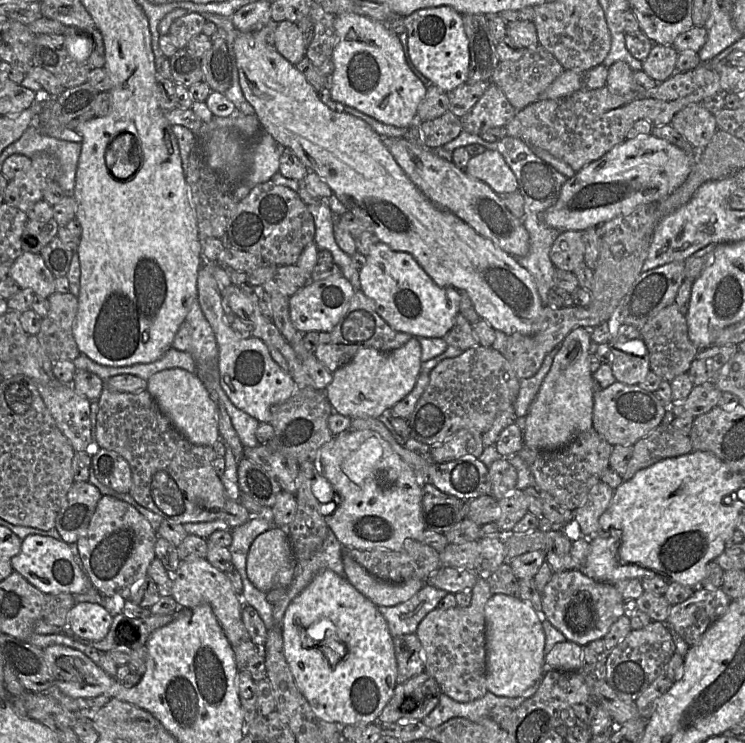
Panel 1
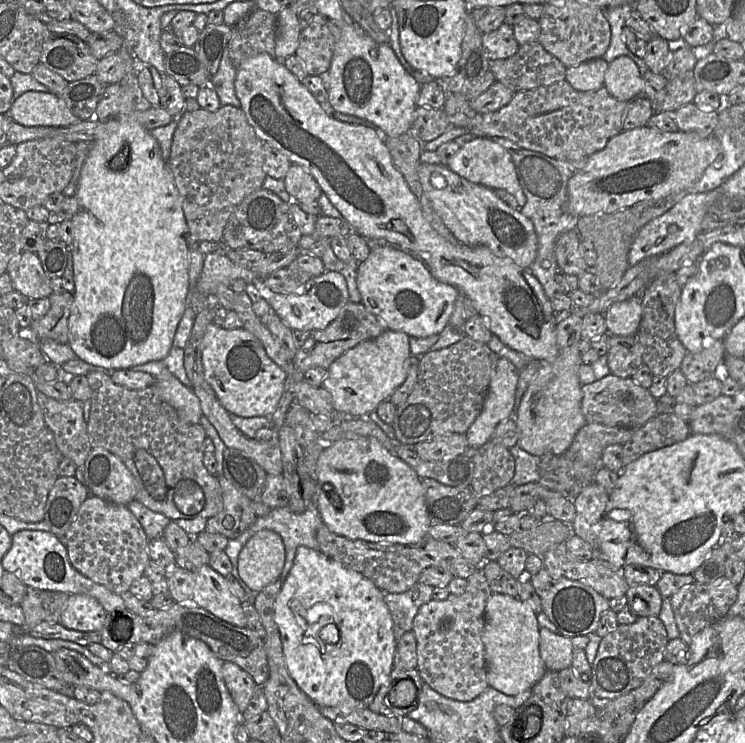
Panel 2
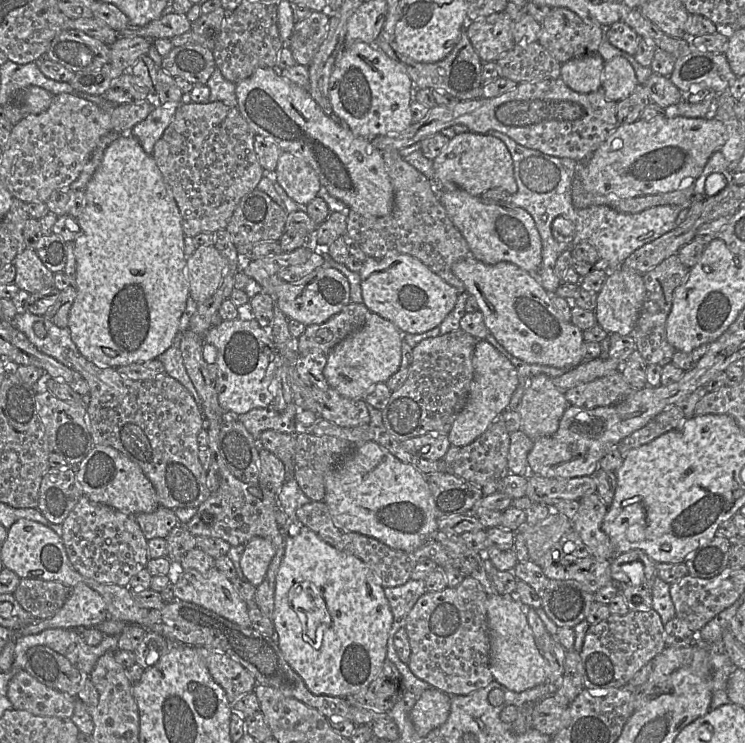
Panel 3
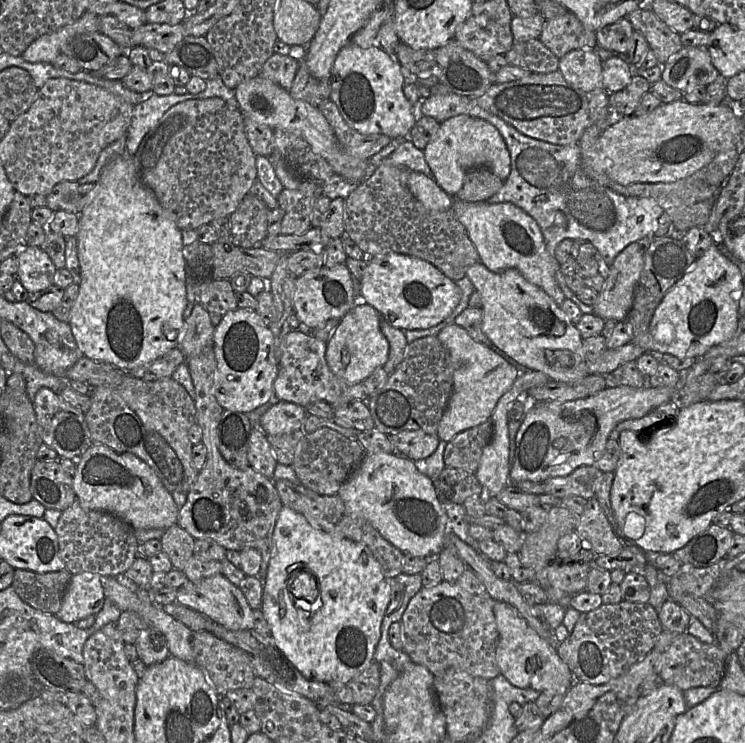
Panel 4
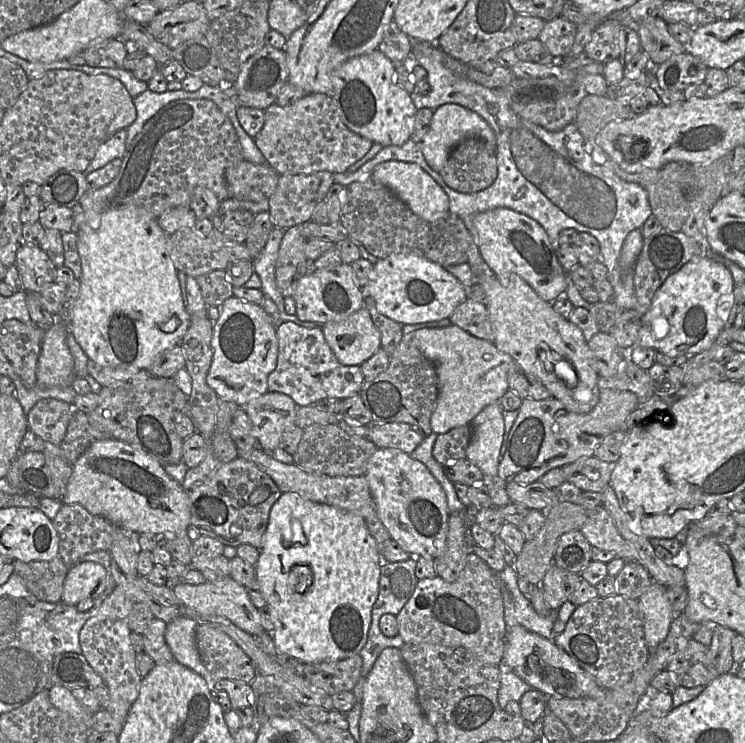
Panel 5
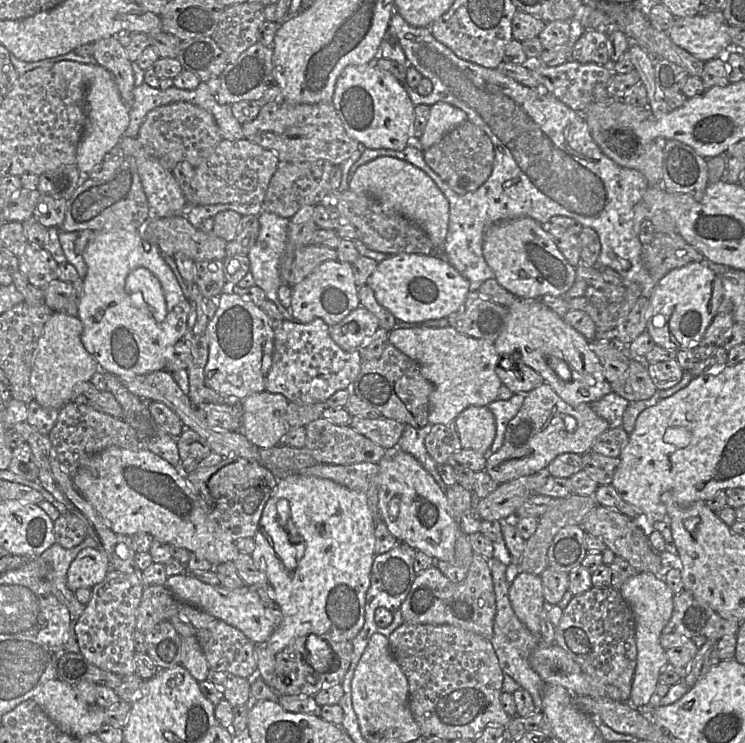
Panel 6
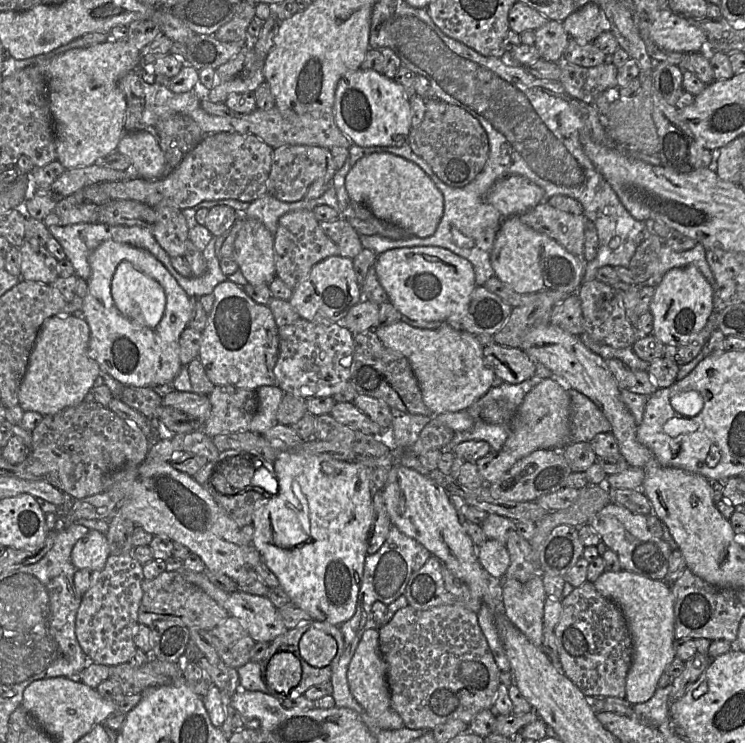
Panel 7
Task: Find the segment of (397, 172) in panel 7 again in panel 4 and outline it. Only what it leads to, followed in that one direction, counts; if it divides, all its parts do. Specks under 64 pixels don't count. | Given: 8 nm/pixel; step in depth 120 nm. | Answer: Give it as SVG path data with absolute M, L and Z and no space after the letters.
M407 171L407 186L414 197L431 211L446 211L454 198L448 195L434 179L416 171Z

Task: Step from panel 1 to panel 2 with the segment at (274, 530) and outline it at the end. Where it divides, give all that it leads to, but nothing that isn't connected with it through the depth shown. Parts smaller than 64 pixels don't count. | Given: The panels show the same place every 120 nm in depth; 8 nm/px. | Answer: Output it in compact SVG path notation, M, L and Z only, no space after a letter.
M268 529L252 536L238 557L238 571L243 581L255 592L276 581L283 570L286 551L281 536Z

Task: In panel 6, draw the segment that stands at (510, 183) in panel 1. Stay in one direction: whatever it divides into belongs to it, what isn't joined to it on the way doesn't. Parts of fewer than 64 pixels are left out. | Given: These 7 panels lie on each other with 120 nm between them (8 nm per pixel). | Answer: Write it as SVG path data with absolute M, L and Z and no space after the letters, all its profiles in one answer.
M437 102L430 106L429 117L424 132L416 144L424 151L438 143L442 137L468 120L467 114L449 103Z

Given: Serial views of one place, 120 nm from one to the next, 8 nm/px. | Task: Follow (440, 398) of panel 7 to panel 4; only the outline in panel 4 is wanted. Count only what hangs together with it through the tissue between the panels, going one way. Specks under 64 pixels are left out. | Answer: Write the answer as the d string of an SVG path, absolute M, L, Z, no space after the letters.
M446 325L437 338L449 351L455 368L452 394L436 434L440 440L448 443L458 433L490 420L498 400L512 387L520 372L495 351L472 339L458 325Z

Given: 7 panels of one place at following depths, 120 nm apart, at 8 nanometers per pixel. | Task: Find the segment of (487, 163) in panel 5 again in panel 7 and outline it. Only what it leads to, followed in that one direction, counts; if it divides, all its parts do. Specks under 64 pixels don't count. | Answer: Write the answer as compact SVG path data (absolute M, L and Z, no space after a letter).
M452 104L446 105L441 118L423 119L419 126L411 128L407 144L441 181L455 188L464 187L476 178L485 167L490 151L488 135L481 123Z

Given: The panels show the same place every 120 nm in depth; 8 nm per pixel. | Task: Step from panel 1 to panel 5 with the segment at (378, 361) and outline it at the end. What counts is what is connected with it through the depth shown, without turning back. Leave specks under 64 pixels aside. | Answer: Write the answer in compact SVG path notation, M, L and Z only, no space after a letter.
M365 307L343 320L324 324L322 330L335 357L345 366L361 366L381 348L380 332Z

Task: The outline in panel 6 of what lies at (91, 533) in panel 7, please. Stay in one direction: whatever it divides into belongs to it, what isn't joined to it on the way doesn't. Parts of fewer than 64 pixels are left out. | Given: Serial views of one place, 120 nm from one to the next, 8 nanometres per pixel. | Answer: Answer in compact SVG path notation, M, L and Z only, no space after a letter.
M96 548L82 549L71 562L67 573L67 585L75 592L100 583L110 569L108 558Z

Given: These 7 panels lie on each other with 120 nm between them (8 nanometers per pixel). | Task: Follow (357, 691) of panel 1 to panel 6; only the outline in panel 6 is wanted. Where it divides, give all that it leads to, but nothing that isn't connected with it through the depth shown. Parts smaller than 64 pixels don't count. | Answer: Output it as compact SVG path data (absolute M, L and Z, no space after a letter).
M298 473L277 481L253 536L255 548L251 554L254 562L266 574L274 599L283 614L281 625L265 642L270 654L276 655L295 638L309 634L335 642L351 642L358 635L365 622L366 593L376 555L374 530L375 521L364 493L330 479Z

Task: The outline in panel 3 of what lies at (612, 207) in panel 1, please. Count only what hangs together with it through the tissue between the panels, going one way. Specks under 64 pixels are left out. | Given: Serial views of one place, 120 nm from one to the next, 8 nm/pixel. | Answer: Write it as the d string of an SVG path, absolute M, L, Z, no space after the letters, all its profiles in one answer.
M671 113L651 120L638 119L629 124L619 124L591 156L581 165L581 183L594 194L614 194L620 198L633 198L665 193L689 186L702 174L711 155L727 140L725 125L713 119L688 118Z

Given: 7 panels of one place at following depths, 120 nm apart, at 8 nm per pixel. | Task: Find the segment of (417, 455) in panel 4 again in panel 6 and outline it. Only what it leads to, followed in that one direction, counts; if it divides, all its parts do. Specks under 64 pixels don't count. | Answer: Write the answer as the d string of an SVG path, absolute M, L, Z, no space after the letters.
M352 416L349 426L385 450L394 450L405 424L386 417L368 419Z

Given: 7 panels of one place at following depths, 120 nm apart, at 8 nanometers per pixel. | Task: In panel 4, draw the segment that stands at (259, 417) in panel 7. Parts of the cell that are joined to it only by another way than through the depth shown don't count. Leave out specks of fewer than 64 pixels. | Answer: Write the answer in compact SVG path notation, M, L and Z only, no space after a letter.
M278 401L262 414L259 427L266 435L289 433L302 429L306 416L307 412L302 406L292 402Z

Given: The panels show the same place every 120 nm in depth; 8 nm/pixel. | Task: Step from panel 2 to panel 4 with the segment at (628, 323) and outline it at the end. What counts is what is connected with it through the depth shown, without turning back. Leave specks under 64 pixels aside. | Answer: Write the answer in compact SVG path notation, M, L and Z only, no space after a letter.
M633 242L614 259L602 290L593 305L594 314L605 322L626 320L644 265L644 247Z

